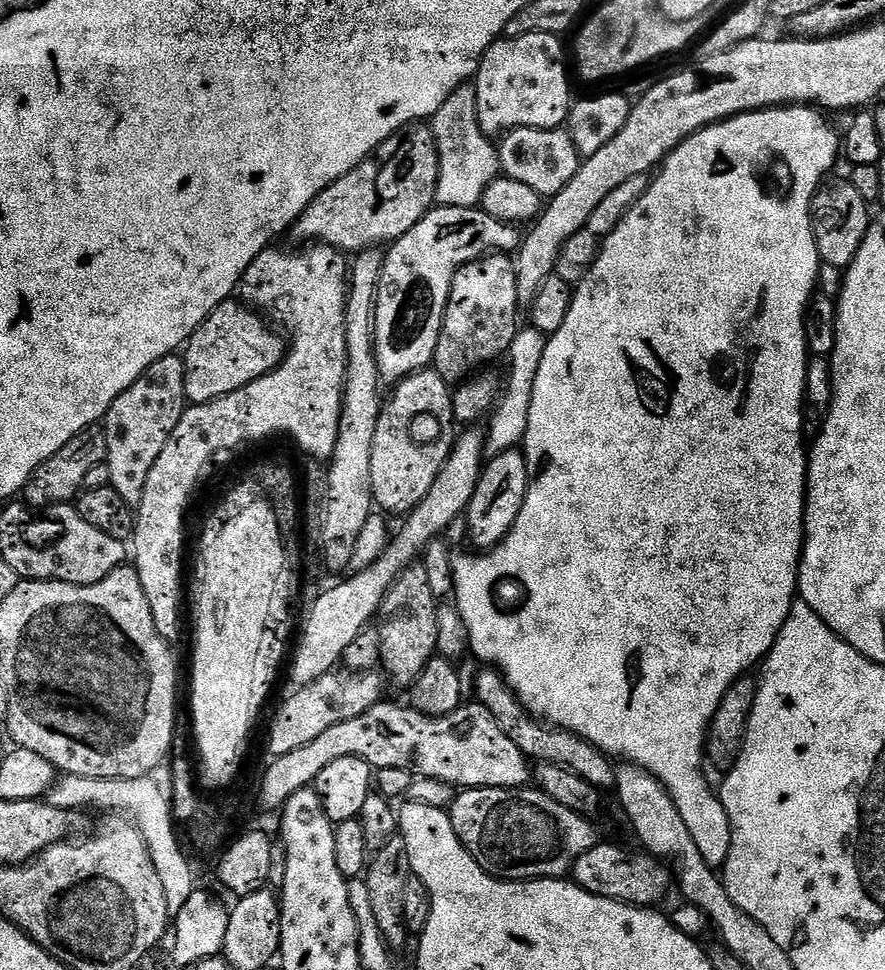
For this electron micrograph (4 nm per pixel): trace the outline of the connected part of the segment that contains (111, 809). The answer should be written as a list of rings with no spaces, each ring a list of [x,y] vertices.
[[[61,775],[52,786],[52,791],[46,797],[46,803],[55,808],[64,808],[68,812],[76,812],[80,808],[105,808],[108,814],[124,814],[124,811],[142,834],[147,844],[148,853],[158,876],[166,890],[169,917],[175,918],[178,912],[186,906],[190,894],[196,891],[192,868],[184,856],[174,827],[176,821],[172,816],[171,801],[167,793],[151,777],[142,779],[126,778],[82,778],[81,776]]]

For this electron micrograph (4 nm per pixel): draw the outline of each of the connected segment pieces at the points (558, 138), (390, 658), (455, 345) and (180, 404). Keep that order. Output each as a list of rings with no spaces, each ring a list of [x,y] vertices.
[[[563,127],[554,129],[520,128],[507,133],[499,143],[500,165],[503,175],[514,178],[518,182],[530,186],[530,190],[538,190],[542,198],[551,198],[578,174],[582,157],[571,134]]]
[[[417,562],[413,564],[412,567],[406,569],[396,579],[394,586],[384,599],[382,612],[383,616],[385,615],[384,625],[380,624],[378,628],[381,636],[380,664],[389,681],[392,679],[398,687],[404,688],[404,690],[411,689],[417,678],[422,674],[424,667],[432,661],[438,652],[438,626],[440,625],[438,614],[440,613],[440,604],[433,591],[430,590],[429,575],[423,563]]]
[[[489,254],[473,264],[456,269],[448,305],[444,311],[444,328],[438,338],[432,364],[451,386],[475,377],[491,360],[507,353],[518,331],[516,311],[522,305],[518,298],[516,265],[507,255]]]
[[[173,354],[166,358],[158,358],[154,366],[146,369],[143,376],[140,376],[112,403],[110,410],[103,418],[102,427],[106,434],[106,454],[108,455],[107,483],[114,490],[118,490],[119,496],[134,510],[139,508],[142,502],[142,493],[146,490],[146,478],[150,478],[150,470],[154,467],[154,462],[158,462],[166,442],[170,442],[170,434],[174,434],[174,426],[178,426],[184,413],[188,400],[184,385],[185,378],[183,355]]]

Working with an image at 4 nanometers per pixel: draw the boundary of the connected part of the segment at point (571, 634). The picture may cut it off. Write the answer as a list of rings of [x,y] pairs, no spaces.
[[[781,106],[781,107],[779,107],[779,108],[765,108],[765,109],[763,109],[763,110],[761,110],[761,111],[758,111],[758,112],[744,112],[744,113],[743,113],[743,114],[742,114],[742,115],[740,115],[740,116],[732,116],[732,117],[730,117],[730,118],[729,118],[729,119],[728,119],[728,120],[719,120],[719,122],[717,122],[717,124],[711,124],[711,125],[710,125],[710,127],[709,127],[709,128],[704,128],[704,129],[703,129],[703,130],[702,130],[702,131],[700,131],[700,132],[695,132],[695,134],[693,134],[693,136],[691,136],[691,137],[690,137],[690,138],[686,138],[686,139],[685,139],[685,140],[683,140],[683,142],[681,142],[681,144],[680,144],[680,145],[678,145],[678,146],[677,146],[677,148],[676,148],[676,149],[675,149],[675,150],[674,150],[674,151],[673,151],[673,152],[671,152],[671,154],[669,154],[669,155],[668,155],[668,156],[667,156],[667,157],[666,157],[666,158],[665,158],[665,159],[664,159],[664,163],[663,163],[663,164],[661,164],[661,165],[659,165],[659,168],[658,168],[658,171],[657,171],[657,172],[656,172],[656,173],[655,173],[655,175],[653,175],[653,176],[652,176],[652,177],[651,177],[651,180],[650,180],[650,183],[649,183],[649,186],[648,186],[648,189],[647,189],[647,190],[646,190],[646,194],[642,194],[642,198],[638,198],[638,202],[637,202],[637,203],[636,203],[636,205],[635,205],[635,206],[633,206],[633,207],[632,207],[632,209],[630,209],[630,211],[629,211],[629,212],[628,212],[628,213],[627,213],[627,214],[626,214],[626,218],[622,218],[622,222],[618,222],[618,226],[617,226],[617,227],[616,227],[616,228],[615,228],[615,229],[614,229],[614,231],[613,231],[613,232],[611,232],[611,234],[609,234],[609,236],[605,236],[605,237],[603,237],[603,240],[602,240],[602,243],[601,243],[601,245],[600,245],[600,256],[599,256],[599,258],[597,258],[597,259],[596,259],[596,261],[595,261],[595,262],[594,262],[594,266],[593,266],[593,267],[592,267],[592,268],[591,268],[591,269],[590,269],[590,270],[589,270],[589,271],[588,271],[588,273],[587,273],[587,274],[586,274],[586,278],[585,278],[585,279],[584,279],[584,280],[581,280],[581,281],[580,281],[580,283],[579,283],[579,284],[577,284],[577,285],[575,285],[575,288],[574,288],[574,291],[573,291],[573,293],[572,293],[572,305],[571,305],[571,306],[570,306],[570,314],[566,314],[566,322],[562,322],[562,330],[558,330],[558,331],[557,331],[557,332],[553,332],[553,333],[551,333],[551,335],[549,335],[549,336],[548,336],[548,345],[547,345],[547,346],[546,346],[546,354],[542,354],[542,366],[538,366],[538,378],[534,378],[534,398],[530,398],[530,422],[529,422],[529,423],[528,423],[528,429],[527,429],[527,430],[526,430],[526,434],[525,434],[525,438],[524,438],[524,440],[523,440],[523,443],[522,443],[522,451],[523,451],[523,453],[524,453],[524,456],[525,456],[525,457],[526,457],[526,459],[527,459],[527,460],[528,460],[528,470],[529,470],[529,473],[530,473],[530,479],[529,479],[529,482],[528,482],[528,493],[527,493],[527,494],[526,494],[526,498],[525,498],[525,499],[524,499],[524,501],[523,501],[523,502],[522,502],[522,510],[521,510],[521,511],[520,511],[520,513],[519,513],[519,514],[518,514],[518,518],[517,518],[517,519],[516,519],[516,521],[515,521],[515,522],[514,522],[514,526],[513,526],[513,527],[512,527],[512,528],[511,528],[511,529],[510,529],[510,530],[509,530],[509,531],[508,531],[508,533],[507,533],[507,534],[506,534],[506,538],[505,538],[505,539],[504,539],[504,540],[503,540],[503,541],[502,541],[502,542],[501,542],[501,544],[498,544],[498,545],[496,545],[496,547],[495,547],[495,548],[489,548],[489,549],[487,549],[487,550],[484,550],[484,551],[481,551],[481,552],[480,552],[480,553],[479,553],[479,554],[476,554],[476,555],[480,555],[480,556],[460,556],[460,555],[457,555],[457,556],[456,556],[456,557],[455,557],[455,559],[453,559],[453,561],[452,561],[452,574],[453,574],[453,590],[454,590],[454,607],[455,607],[455,608],[457,608],[457,610],[459,610],[459,611],[460,611],[460,617],[461,617],[461,618],[462,618],[462,622],[463,622],[463,623],[464,623],[464,625],[465,625],[465,626],[466,626],[466,630],[467,630],[467,631],[468,631],[468,646],[469,646],[469,649],[470,649],[470,652],[471,652],[471,655],[473,655],[473,654],[474,654],[474,655],[476,655],[476,656],[477,656],[477,658],[478,658],[478,659],[480,659],[480,660],[481,660],[481,662],[482,662],[482,663],[481,663],[481,665],[484,665],[484,666],[491,666],[491,667],[493,667],[493,668],[495,668],[495,669],[496,669],[496,671],[497,671],[497,672],[499,672],[499,673],[500,673],[500,675],[501,675],[501,676],[503,676],[503,678],[504,678],[504,681],[505,681],[505,682],[506,682],[506,683],[507,683],[507,684],[508,684],[508,685],[509,685],[509,686],[511,686],[511,687],[512,687],[512,693],[513,693],[513,694],[515,694],[515,696],[517,696],[517,698],[518,698],[518,699],[519,699],[519,700],[520,700],[520,703],[521,703],[521,704],[523,704],[523,705],[524,705],[524,707],[525,707],[525,708],[527,708],[527,709],[528,709],[528,711],[529,711],[529,713],[531,713],[531,715],[533,715],[533,716],[535,716],[535,717],[537,717],[537,718],[539,718],[539,719],[541,719],[541,720],[543,720],[543,721],[545,721],[545,722],[547,722],[547,723],[549,723],[549,724],[551,724],[551,725],[553,725],[553,726],[555,726],[555,727],[557,727],[557,728],[565,728],[565,729],[566,729],[566,730],[567,730],[567,731],[568,731],[568,732],[573,732],[573,733],[574,733],[574,734],[578,734],[578,735],[579,735],[579,736],[580,736],[580,737],[582,737],[582,739],[583,739],[583,740],[585,740],[585,741],[586,741],[586,742],[590,742],[590,743],[591,743],[591,744],[592,744],[592,745],[593,745],[593,746],[595,746],[595,747],[596,747],[596,748],[600,748],[600,749],[602,749],[602,751],[604,751],[604,753],[606,753],[606,754],[607,754],[607,755],[608,755],[608,756],[609,756],[609,757],[612,757],[612,758],[617,758],[617,757],[616,757],[616,756],[621,756],[621,758],[620,758],[620,760],[621,760],[621,761],[624,761],[624,762],[627,762],[627,763],[629,763],[629,764],[635,764],[635,765],[636,765],[636,766],[638,766],[638,767],[640,767],[640,768],[641,768],[641,769],[642,769],[642,770],[644,770],[644,771],[646,771],[646,772],[649,772],[649,773],[650,773],[650,774],[651,774],[651,775],[652,775],[652,776],[653,776],[653,777],[654,777],[654,778],[656,778],[656,779],[657,779],[657,780],[658,780],[658,782],[660,782],[660,783],[662,783],[662,784],[664,784],[664,787],[665,787],[665,788],[667,788],[667,789],[668,789],[668,794],[669,794],[669,796],[670,796],[670,798],[672,798],[672,799],[673,799],[673,802],[674,802],[674,806],[676,806],[676,807],[677,807],[677,808],[678,808],[678,813],[680,813],[680,814],[682,814],[682,819],[683,819],[683,821],[684,821],[684,822],[686,822],[686,827],[687,827],[687,829],[688,829],[688,830],[690,830],[690,835],[691,835],[691,837],[692,837],[692,838],[694,838],[694,843],[695,843],[695,845],[696,845],[696,846],[698,846],[698,850],[700,850],[700,851],[701,851],[701,854],[702,854],[702,857],[704,857],[704,858],[706,858],[706,862],[707,862],[707,863],[708,863],[708,865],[709,865],[709,866],[711,866],[711,867],[712,867],[712,868],[714,868],[714,869],[717,869],[717,870],[720,870],[720,869],[723,869],[723,866],[724,866],[724,863],[725,863],[725,862],[726,862],[726,858],[727,858],[727,857],[728,857],[728,855],[729,855],[729,854],[730,854],[730,842],[731,842],[731,841],[732,841],[732,831],[731,831],[731,830],[730,830],[730,818],[729,818],[729,817],[728,817],[728,815],[727,815],[727,814],[726,814],[726,810],[725,810],[725,809],[724,809],[724,807],[723,807],[723,806],[722,806],[722,802],[721,802],[721,801],[720,801],[720,797],[719,797],[719,795],[717,795],[717,793],[716,793],[716,792],[715,792],[715,791],[714,791],[714,788],[711,788],[711,786],[710,786],[710,785],[708,785],[708,780],[707,780],[707,778],[706,778],[706,777],[704,777],[704,764],[705,764],[705,768],[706,768],[706,745],[707,745],[707,742],[708,742],[708,727],[709,727],[709,726],[710,726],[710,725],[711,725],[711,724],[712,724],[712,719],[713,719],[713,718],[714,718],[714,714],[715,714],[715,713],[716,713],[716,711],[717,711],[717,710],[718,710],[718,702],[722,702],[722,698],[723,698],[723,697],[724,697],[724,695],[725,695],[725,694],[726,694],[726,690],[730,690],[730,686],[734,686],[734,682],[735,682],[735,681],[736,681],[736,679],[738,679],[738,678],[739,678],[739,677],[740,677],[740,676],[742,676],[742,675],[745,675],[745,674],[748,674],[748,673],[751,673],[751,672],[752,672],[752,671],[753,671],[753,669],[752,669],[752,667],[754,667],[754,666],[755,666],[755,664],[756,664],[756,663],[757,663],[757,664],[756,664],[756,667],[757,667],[757,665],[759,665],[759,664],[760,664],[760,663],[761,663],[761,661],[763,661],[763,660],[764,660],[764,659],[765,659],[765,657],[767,657],[767,654],[768,654],[768,651],[770,651],[770,650],[771,650],[771,648],[772,648],[772,647],[773,647],[773,646],[774,646],[774,642],[775,642],[775,641],[776,641],[776,639],[777,639],[777,638],[778,638],[778,634],[779,634],[779,633],[780,633],[780,631],[781,631],[781,630],[782,630],[782,622],[786,622],[786,614],[790,614],[790,606],[791,606],[791,605],[792,605],[792,602],[793,602],[793,600],[795,600],[795,599],[797,599],[797,596],[798,596],[798,581],[799,581],[799,578],[800,578],[800,553],[801,553],[801,552],[803,552],[803,550],[804,550],[804,501],[805,501],[805,500],[807,500],[807,498],[808,498],[808,457],[809,457],[809,453],[808,453],[808,452],[807,452],[807,451],[806,451],[806,444],[805,444],[805,448],[804,448],[804,443],[806,443],[806,437],[805,437],[805,435],[804,435],[804,425],[805,425],[805,423],[806,423],[806,401],[805,401],[805,398],[804,398],[804,391],[805,391],[805,390],[806,390],[806,370],[807,370],[807,369],[808,369],[808,361],[809,361],[809,359],[810,359],[810,353],[809,353],[809,350],[808,350],[808,343],[807,343],[807,342],[806,342],[806,330],[805,330],[805,329],[804,329],[804,315],[805,315],[805,314],[806,314],[806,310],[807,310],[807,309],[808,309],[808,304],[809,304],[809,303],[810,303],[810,301],[811,301],[811,300],[812,300],[812,297],[813,297],[813,295],[814,295],[814,293],[815,293],[815,292],[816,292],[816,291],[817,291],[817,288],[818,288],[818,270],[819,270],[819,269],[820,269],[820,266],[821,266],[821,263],[822,263],[822,261],[821,261],[821,258],[820,258],[820,255],[819,255],[819,254],[818,254],[818,246],[817,246],[817,245],[816,245],[816,243],[815,243],[815,242],[814,242],[814,230],[813,230],[813,229],[812,229],[812,199],[814,199],[814,198],[815,198],[815,197],[816,197],[816,192],[817,192],[817,191],[818,191],[818,189],[819,189],[819,188],[820,188],[820,187],[822,187],[822,185],[823,185],[823,184],[824,184],[824,183],[825,183],[825,180],[826,180],[826,177],[827,177],[827,176],[828,176],[828,175],[829,175],[829,173],[828,173],[828,174],[827,174],[827,172],[828,172],[828,171],[830,171],[830,170],[831,170],[831,168],[832,168],[832,167],[834,167],[834,166],[835,166],[835,164],[836,164],[836,159],[837,159],[837,160],[838,160],[838,161],[839,161],[839,160],[840,160],[840,159],[841,159],[841,156],[842,156],[842,136],[841,136],[841,133],[840,133],[840,132],[839,132],[839,131],[837,131],[837,132],[835,132],[835,130],[834,130],[834,129],[832,129],[832,128],[831,128],[831,126],[830,126],[830,125],[828,125],[828,120],[827,120],[827,118],[828,118],[828,119],[829,119],[829,117],[828,117],[828,116],[827,116],[827,115],[825,115],[825,113],[824,113],[824,112],[823,112],[823,111],[820,111],[820,110],[817,110],[817,109],[816,109],[816,108],[815,108],[815,107],[812,107],[812,106]]]

